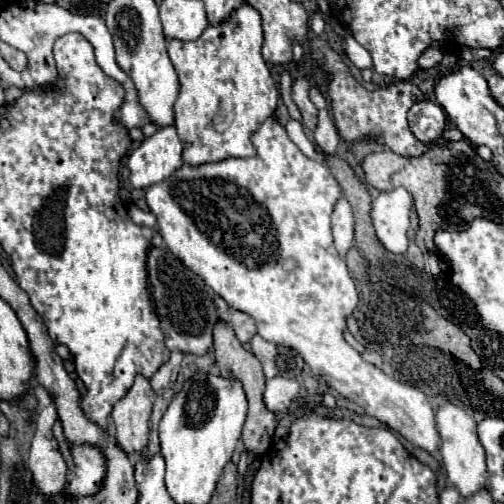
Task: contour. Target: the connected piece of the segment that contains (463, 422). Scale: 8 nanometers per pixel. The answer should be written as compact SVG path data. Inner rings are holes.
M445 404L437 410L437 430L441 436L441 458L447 472L447 478L453 486L459 488L461 496L473 496L487 484L487 466L485 466L485 450L477 438L477 424L475 420L459 406L459 404Z

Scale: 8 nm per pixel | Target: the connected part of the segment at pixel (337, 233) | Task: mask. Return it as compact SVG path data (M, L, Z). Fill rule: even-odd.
M341 198L335 204L333 210L333 240L335 240L335 248L339 252L341 258L345 258L347 250L353 246L353 212L351 206L345 198Z

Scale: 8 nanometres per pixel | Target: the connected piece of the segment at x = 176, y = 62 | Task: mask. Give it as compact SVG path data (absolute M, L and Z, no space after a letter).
M249 4L235 10L227 22L221 26L209 26L195 42L169 40L169 58L177 70L181 92L175 102L175 128L179 138L187 144L183 150L183 162L189 166L201 166L209 162L221 162L227 158L247 158L255 156L255 146L251 142L253 132L275 112L279 92L275 90L275 80L261 56L263 28L261 16Z

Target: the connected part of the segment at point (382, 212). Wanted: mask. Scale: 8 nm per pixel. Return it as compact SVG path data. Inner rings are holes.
M405 188L379 192L371 206L371 224L379 242L393 254L405 254L409 246L409 212L413 198Z

